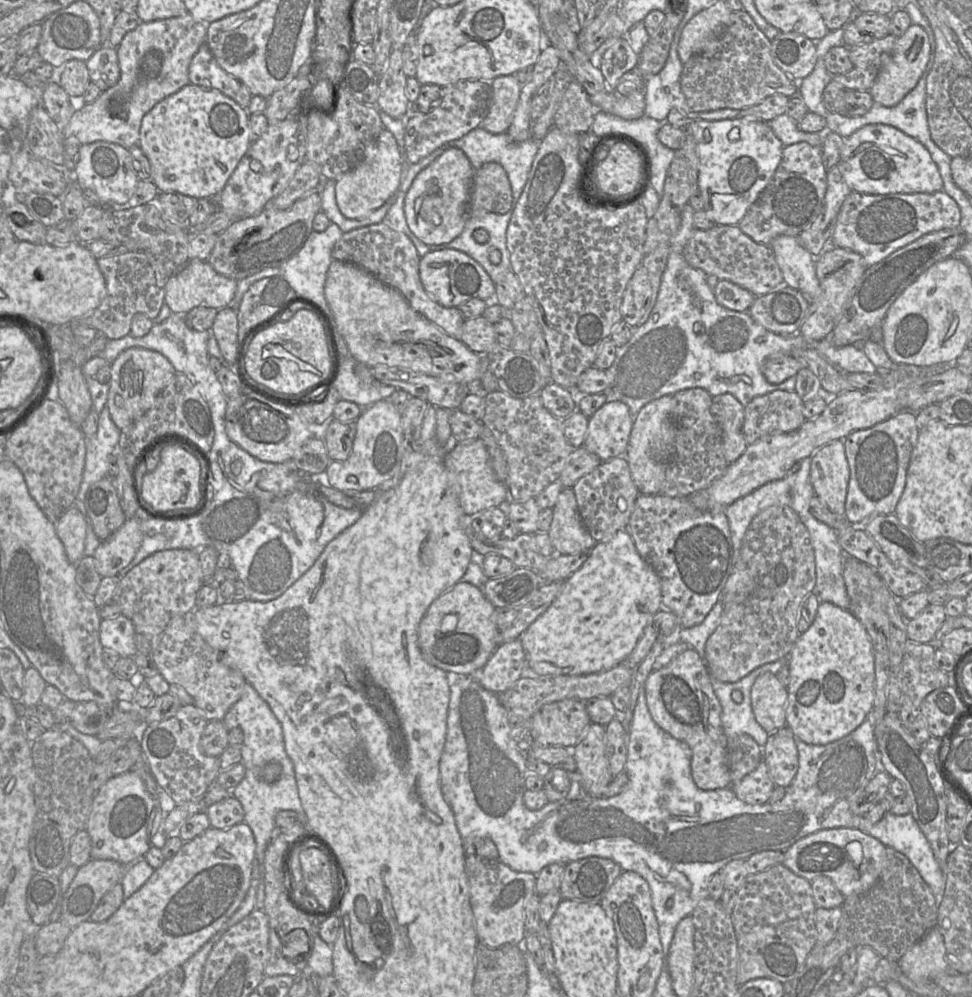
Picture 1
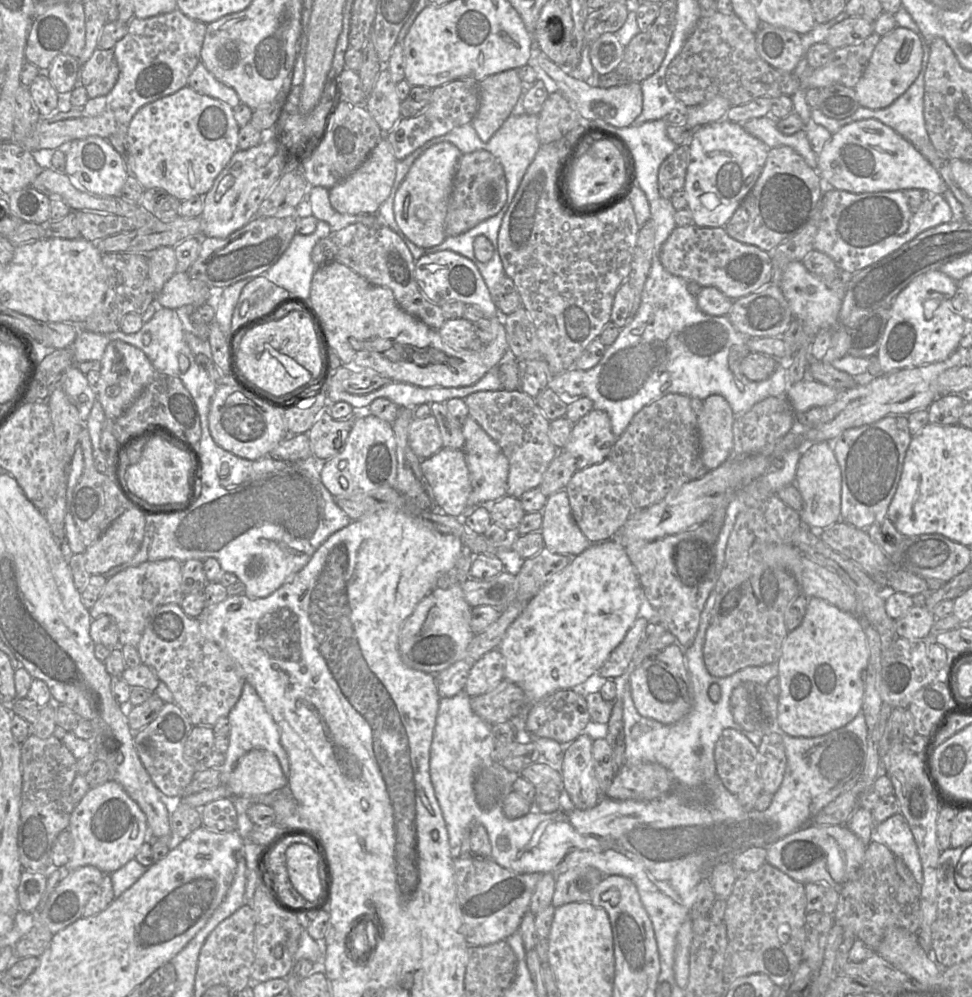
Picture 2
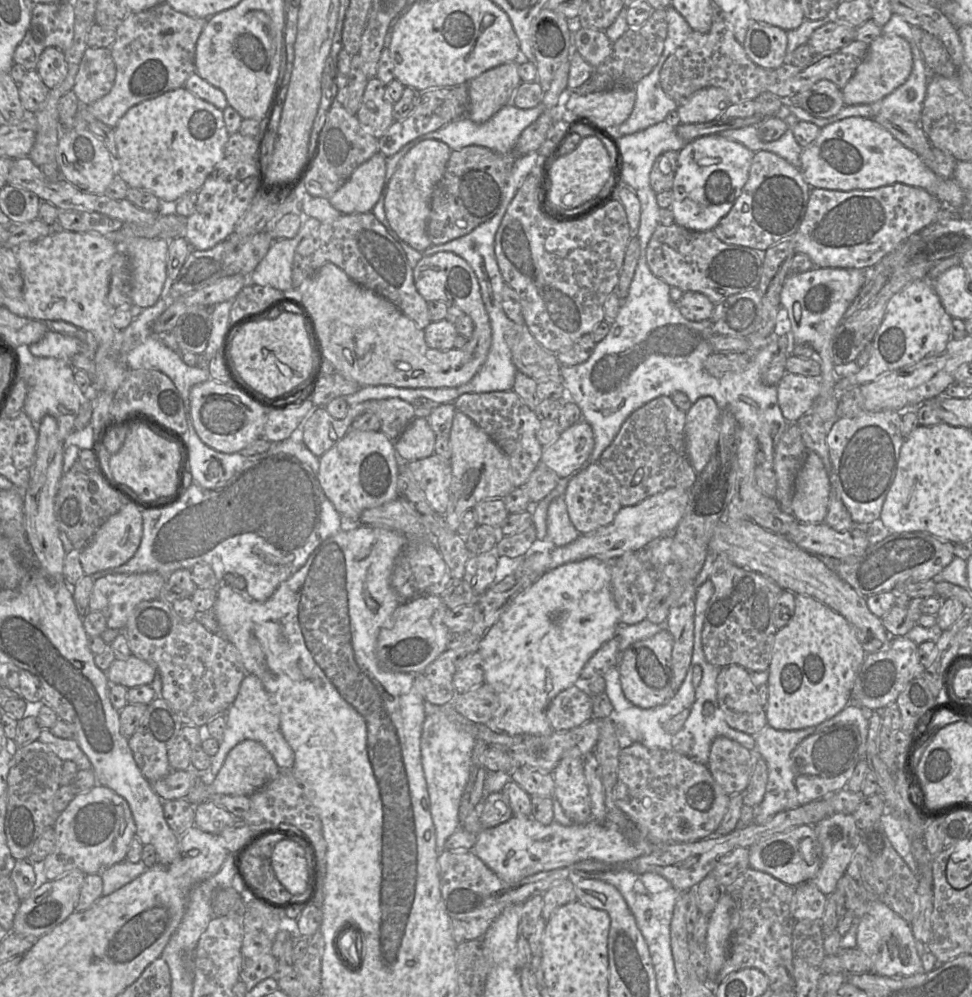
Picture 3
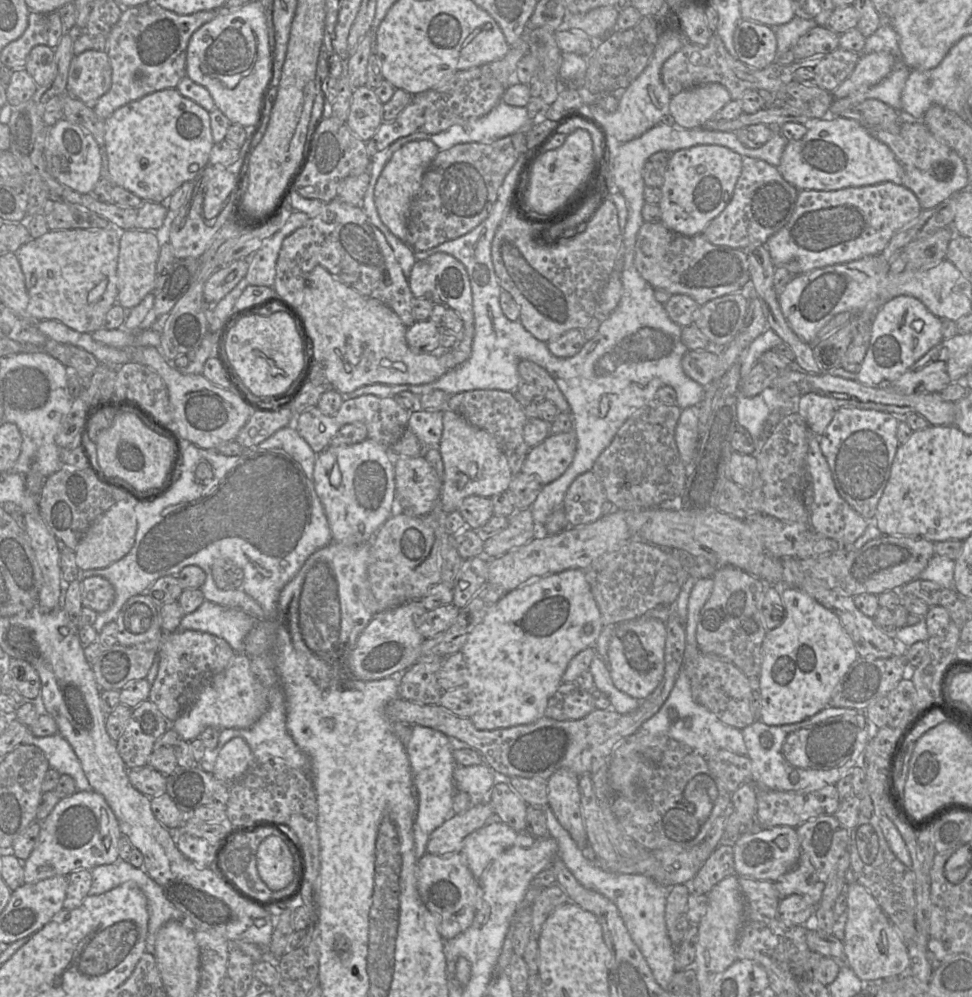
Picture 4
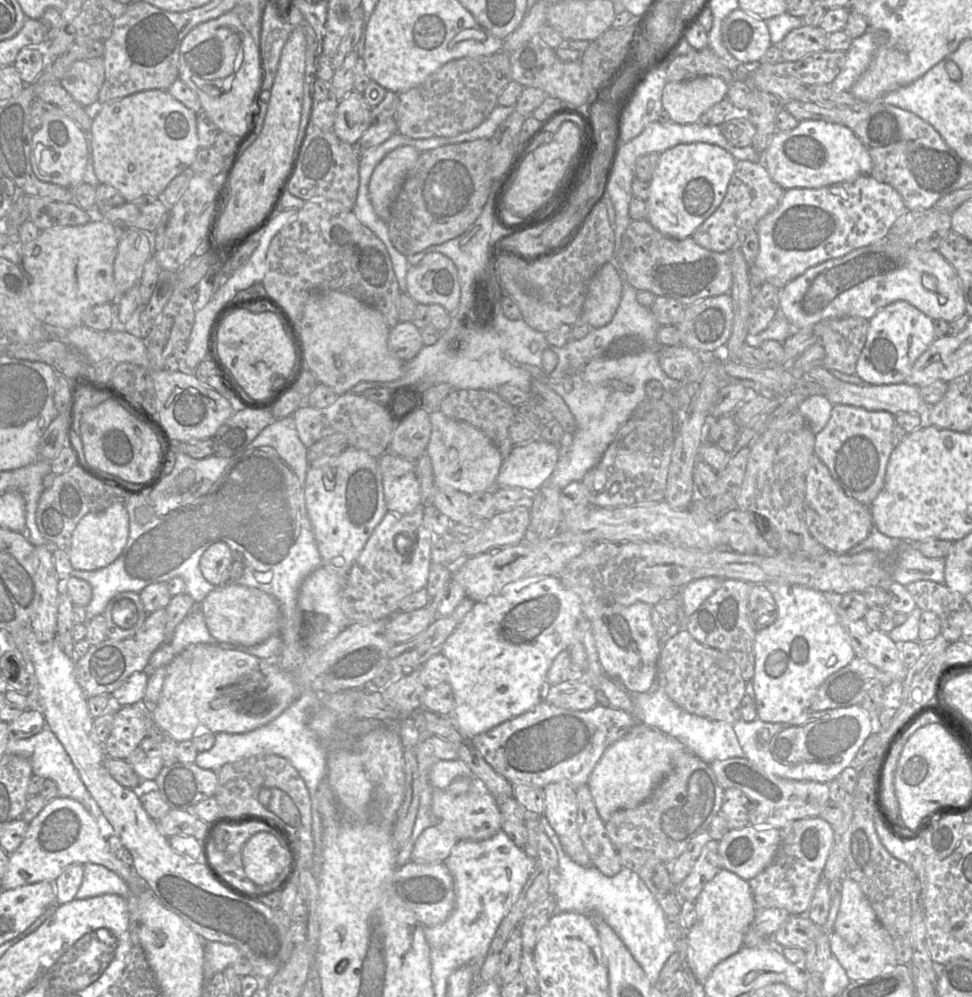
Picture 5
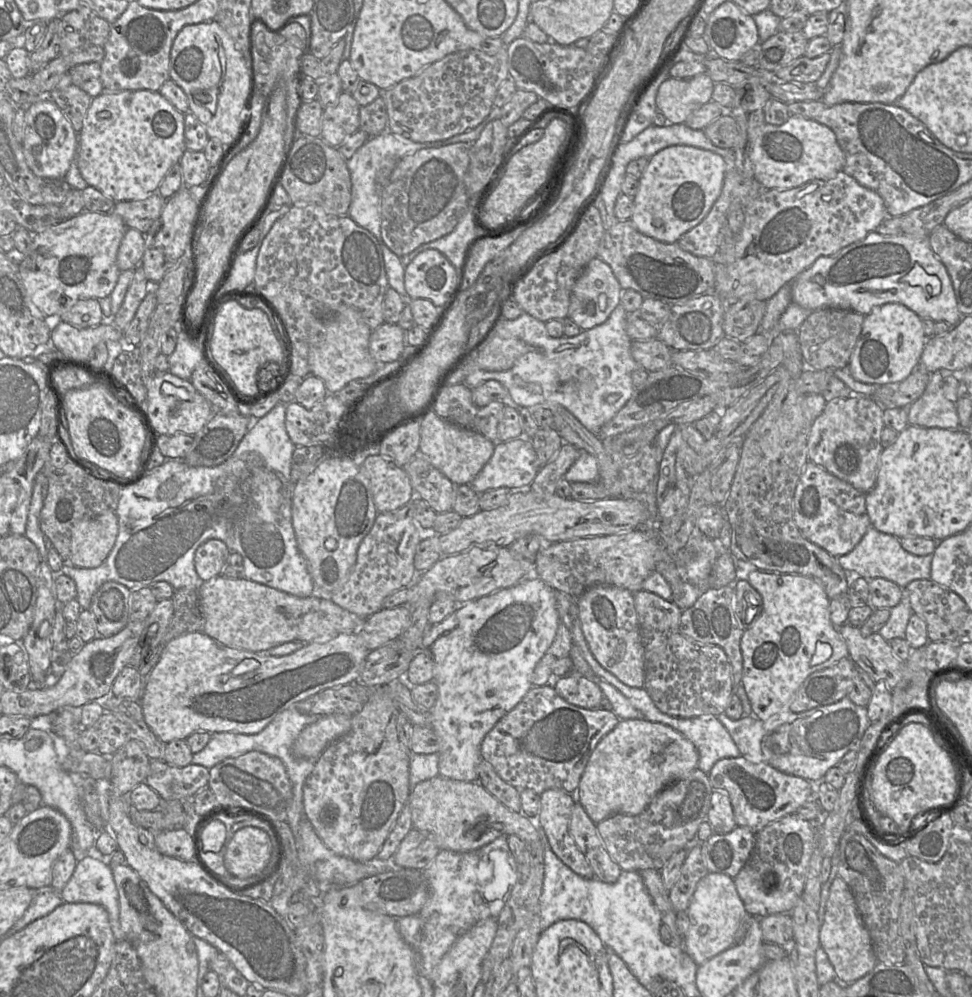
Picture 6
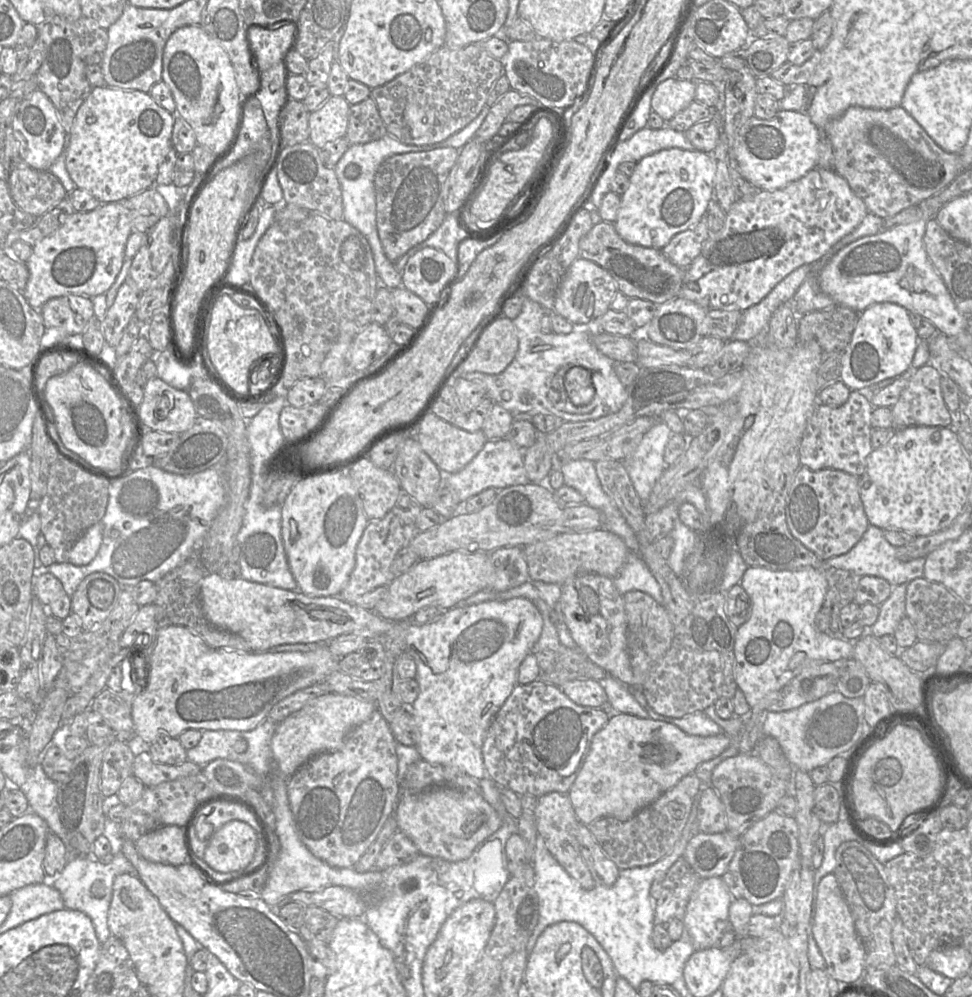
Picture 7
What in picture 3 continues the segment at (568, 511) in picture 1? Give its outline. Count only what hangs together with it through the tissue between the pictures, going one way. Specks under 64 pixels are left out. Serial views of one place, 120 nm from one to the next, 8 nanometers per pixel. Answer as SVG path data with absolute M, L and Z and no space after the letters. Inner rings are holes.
M564 496L555 498L547 512L547 539L552 546L564 546L575 541L581 533L570 520Z

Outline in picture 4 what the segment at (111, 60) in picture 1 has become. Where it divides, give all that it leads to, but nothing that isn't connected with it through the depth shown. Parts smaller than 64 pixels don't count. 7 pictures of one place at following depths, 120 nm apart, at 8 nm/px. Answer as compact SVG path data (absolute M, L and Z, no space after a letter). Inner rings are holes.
M87 50L73 57L67 79L67 93L94 108L112 84L112 68L106 51Z

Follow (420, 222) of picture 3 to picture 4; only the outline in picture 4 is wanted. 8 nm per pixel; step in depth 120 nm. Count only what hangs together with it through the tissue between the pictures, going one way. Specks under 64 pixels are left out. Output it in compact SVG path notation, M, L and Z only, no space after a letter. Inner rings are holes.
M430 140L412 141L393 153L385 164L374 187L374 204L381 221L402 242L406 242L407 217L412 202L419 193L424 173L439 153Z

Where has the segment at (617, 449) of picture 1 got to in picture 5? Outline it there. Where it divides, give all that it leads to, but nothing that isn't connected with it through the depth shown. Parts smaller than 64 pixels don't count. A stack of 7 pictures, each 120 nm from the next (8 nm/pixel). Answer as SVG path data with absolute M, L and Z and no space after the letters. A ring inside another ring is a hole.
M539 438L514 445L503 460L496 487L521 488L533 493L550 480L558 459L559 446Z

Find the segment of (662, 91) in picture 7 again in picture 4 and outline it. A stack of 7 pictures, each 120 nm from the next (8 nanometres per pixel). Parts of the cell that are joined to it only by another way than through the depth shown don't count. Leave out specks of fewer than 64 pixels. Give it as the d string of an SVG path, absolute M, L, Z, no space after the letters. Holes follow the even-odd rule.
M722 84L699 85L671 97L670 114L677 125L686 129L702 127L732 100Z

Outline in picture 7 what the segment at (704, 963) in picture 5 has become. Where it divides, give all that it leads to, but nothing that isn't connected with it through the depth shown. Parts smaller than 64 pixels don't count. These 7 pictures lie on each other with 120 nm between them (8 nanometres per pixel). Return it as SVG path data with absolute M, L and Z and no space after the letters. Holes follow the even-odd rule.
M722 877L700 880L682 920L695 951L716 946L730 928L729 907L732 900Z

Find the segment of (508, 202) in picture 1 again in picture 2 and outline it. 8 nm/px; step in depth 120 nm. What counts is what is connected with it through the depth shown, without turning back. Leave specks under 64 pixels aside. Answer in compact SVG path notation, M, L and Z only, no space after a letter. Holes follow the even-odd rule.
M477 150L463 154L458 161L448 200L444 223L446 237L457 236L480 222L496 215L507 200L507 185L503 167L490 152Z

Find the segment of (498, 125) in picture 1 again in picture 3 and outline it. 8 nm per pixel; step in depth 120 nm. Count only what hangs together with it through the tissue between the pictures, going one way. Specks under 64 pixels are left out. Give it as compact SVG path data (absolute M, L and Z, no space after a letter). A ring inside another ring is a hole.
M508 62L492 68L468 83L468 117L481 124L507 103L521 84L519 65Z

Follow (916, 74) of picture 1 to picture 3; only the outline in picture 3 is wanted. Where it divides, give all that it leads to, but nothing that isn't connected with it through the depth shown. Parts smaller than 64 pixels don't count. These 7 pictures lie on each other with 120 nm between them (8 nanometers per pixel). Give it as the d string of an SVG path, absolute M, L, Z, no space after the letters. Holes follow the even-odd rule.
M881 35L868 48L862 63L842 88L845 105L877 102L905 83L913 68L913 55L909 42L897 35Z

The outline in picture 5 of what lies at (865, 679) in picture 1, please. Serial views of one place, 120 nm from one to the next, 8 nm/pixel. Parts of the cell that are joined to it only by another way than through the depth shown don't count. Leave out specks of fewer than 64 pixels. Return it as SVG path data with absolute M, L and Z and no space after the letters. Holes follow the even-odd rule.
M779 582L769 583L750 583L750 584L764 584L772 594L778 609L778 616L775 622L769 627L757 631L754 641L754 655L755 655L755 670L752 678L755 702L757 709L757 718L761 721L768 723L788 722L794 718L797 718L804 712L808 711L810 703L816 694L821 684L832 674L847 666L851 660L855 657L855 652L850 644L849 638L844 629L840 625L838 618L829 604L824 594L821 591L799 585L799 584L783 584Z

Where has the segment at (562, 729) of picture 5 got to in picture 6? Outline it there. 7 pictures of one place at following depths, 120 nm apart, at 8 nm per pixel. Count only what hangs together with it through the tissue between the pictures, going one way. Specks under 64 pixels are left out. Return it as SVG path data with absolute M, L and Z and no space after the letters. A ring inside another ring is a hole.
M551 683L543 686L532 686L522 700L510 712L504 715L486 734L480 746L481 759L488 762L502 780L519 790L531 789L540 795L548 789L560 789L575 795L590 755L594 751L599 741L610 731L612 731L619 721L620 719L613 711L604 710L601 707L585 709L568 703L556 693Z

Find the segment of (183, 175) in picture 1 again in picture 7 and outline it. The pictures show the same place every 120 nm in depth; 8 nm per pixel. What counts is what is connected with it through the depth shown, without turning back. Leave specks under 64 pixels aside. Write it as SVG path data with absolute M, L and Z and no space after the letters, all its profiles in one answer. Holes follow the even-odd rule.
M105 85L102 87L92 88L87 99L79 107L71 128L70 141L69 141L69 146L67 148L67 154L65 159L66 169L69 173L69 176L76 184L77 188L87 190L96 199L98 199L101 202L101 204L126 200L129 197L139 193L140 191L144 191L146 189L154 187L158 174L159 165L163 162L170 148L173 148L171 137L172 137L173 126L175 123L175 116L176 113L170 113L164 108L162 108L161 106L159 106L153 100L153 98L150 96L148 92L122 89L120 87L109 87ZM88 118L94 118L95 122L88 123L87 122Z

